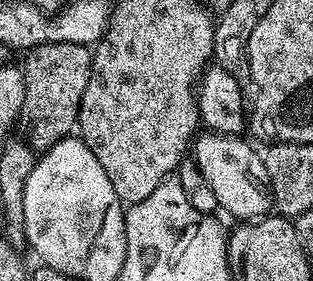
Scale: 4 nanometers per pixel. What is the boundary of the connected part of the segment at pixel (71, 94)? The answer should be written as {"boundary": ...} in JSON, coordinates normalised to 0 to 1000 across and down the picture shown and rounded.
{"boundary":[[[160,149],[83,181],[86,224],[67,235],[80,356],[54,448],[102,534],[153,534],[243,459],[259,342],[272,342],[272,299],[284,299],[291,267],[291,196],[281,167],[217,149]]]}

